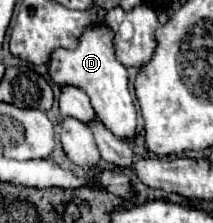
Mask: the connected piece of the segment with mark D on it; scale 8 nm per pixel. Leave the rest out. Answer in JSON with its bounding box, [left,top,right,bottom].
[50,25,136,139]

